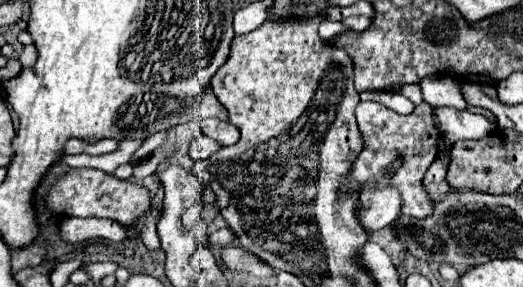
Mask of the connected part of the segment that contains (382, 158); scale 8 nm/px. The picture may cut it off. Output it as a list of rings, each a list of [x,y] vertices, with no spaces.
[[[360,102],[356,106],[356,120],[358,128],[364,136],[364,152],[360,158],[354,162],[356,166],[352,168],[352,178],[360,184],[366,184],[368,180],[378,180],[384,184],[388,180],[386,176],[386,166],[396,158],[402,156],[404,164],[402,168],[390,178],[390,184],[396,184],[396,188],[402,194],[404,200],[404,214],[410,218],[424,218],[434,212],[434,200],[428,196],[422,178],[428,170],[428,166],[436,160],[438,154],[438,142],[440,142],[440,130],[436,128],[432,120],[432,106],[430,104],[420,104],[410,116],[400,116],[394,110],[378,104],[378,102]]]

